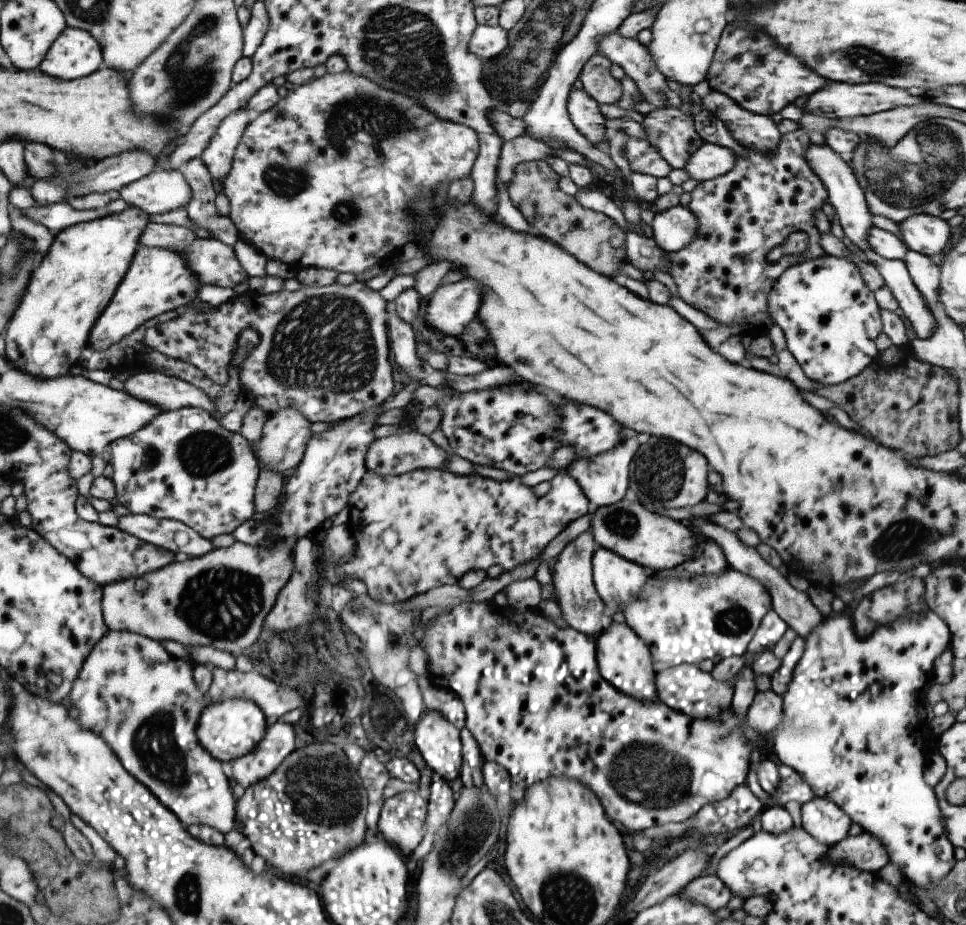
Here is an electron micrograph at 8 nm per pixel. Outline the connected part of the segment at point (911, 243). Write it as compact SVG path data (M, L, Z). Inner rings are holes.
M926 214L908 216L898 224L902 242L912 250L932 259L939 259L948 248L950 240L949 227L939 217Z

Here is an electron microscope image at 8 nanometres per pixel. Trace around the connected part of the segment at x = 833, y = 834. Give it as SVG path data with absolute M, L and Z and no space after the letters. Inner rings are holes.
M812 797L800 807L800 816L803 830L826 847L848 836L850 818L833 801Z

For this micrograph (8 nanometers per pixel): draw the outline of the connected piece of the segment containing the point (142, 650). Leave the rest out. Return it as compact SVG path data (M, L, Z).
M110 631L106 638L94 648L90 658L86 659L85 668L82 668L78 680L71 689L69 696L67 696L67 702L78 708L80 712L79 720L83 723L83 726L106 740L107 744L111 745L111 748L122 760L123 766L134 777L146 784L151 792L155 793L155 796L158 796L159 800L167 805L167 808L170 808L186 827L209 825L220 830L223 834L229 834L231 830L235 830L235 808L238 808L238 802L235 800L233 792L231 792L231 782L229 782L227 774L223 772L223 762L219 762L218 757L214 757L198 737L202 712L206 711L206 708L211 704L211 702L207 702L209 699L207 697L196 690L193 666L186 660L175 658L162 642L129 631Z

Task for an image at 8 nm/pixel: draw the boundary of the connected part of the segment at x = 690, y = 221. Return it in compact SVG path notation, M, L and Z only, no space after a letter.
M677 204L662 211L653 211L651 238L666 253L675 252L693 240L697 218L689 207Z

